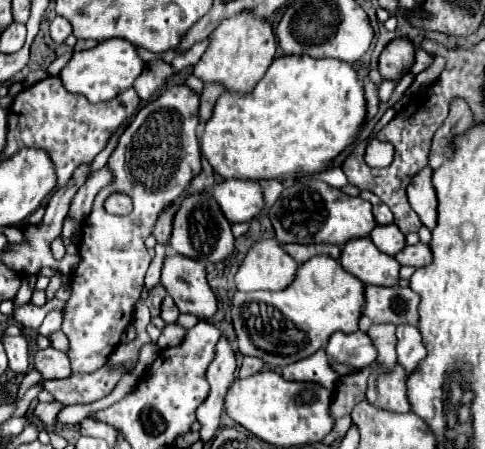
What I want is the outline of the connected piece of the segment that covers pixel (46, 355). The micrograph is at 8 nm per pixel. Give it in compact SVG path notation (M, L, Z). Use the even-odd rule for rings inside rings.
M55 348L37 350L33 356L33 366L39 370L41 378L45 378L45 380L71 376L71 364L69 364L65 352L59 352Z

